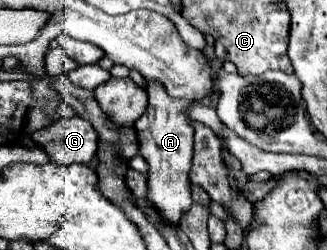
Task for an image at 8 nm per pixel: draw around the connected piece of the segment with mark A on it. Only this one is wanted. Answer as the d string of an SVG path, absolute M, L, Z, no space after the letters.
M149 83L149 105L147 111L135 123L137 141L139 141L139 155L147 161L147 199L151 207L157 207L159 217L163 213L171 217L171 221L179 221L191 209L191 157L193 157L193 125L189 117L183 113L191 101L173 99L165 93L165 89L157 83Z

